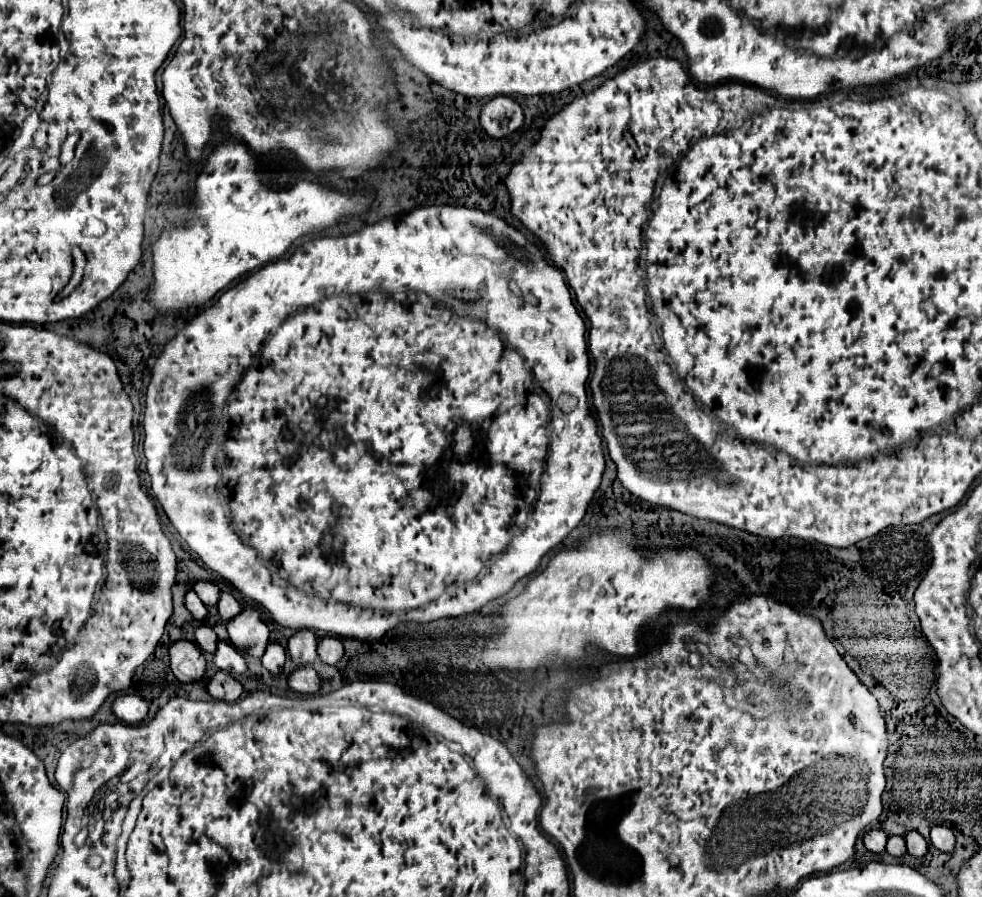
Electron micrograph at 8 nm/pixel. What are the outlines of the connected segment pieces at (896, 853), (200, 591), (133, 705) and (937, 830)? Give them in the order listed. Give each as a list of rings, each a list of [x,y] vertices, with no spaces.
[[[889,837],[889,841],[887,841],[887,853],[893,855],[893,857],[903,857],[907,853],[905,839],[903,837]]]
[[[199,581],[199,583],[195,583],[195,593],[199,595],[199,599],[207,605],[207,607],[215,607],[217,603],[219,603],[219,587],[215,585],[215,583],[211,583],[211,581]]]
[[[119,695],[115,701],[113,701],[113,713],[123,721],[123,723],[129,723],[129,725],[137,725],[141,723],[145,717],[147,717],[147,711],[149,711],[149,705],[143,697],[139,695]]]
[[[933,827],[931,829],[931,843],[943,853],[951,853],[955,849],[955,835],[949,827]]]

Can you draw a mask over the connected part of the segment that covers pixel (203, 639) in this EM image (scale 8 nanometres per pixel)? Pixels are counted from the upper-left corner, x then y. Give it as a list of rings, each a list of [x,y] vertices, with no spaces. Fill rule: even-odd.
[[[201,625],[201,627],[197,627],[195,629],[195,641],[197,641],[197,645],[205,651],[205,653],[215,653],[217,651],[217,635],[215,635],[215,631],[213,629],[209,629],[209,627],[205,627],[205,625]]]

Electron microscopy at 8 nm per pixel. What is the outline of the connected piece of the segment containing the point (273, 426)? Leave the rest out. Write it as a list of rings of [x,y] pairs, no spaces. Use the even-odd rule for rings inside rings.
[[[429,205],[429,207],[417,207],[417,209],[413,209],[413,211],[409,211],[409,213],[405,213],[405,215],[399,215],[399,217],[391,217],[391,219],[389,219],[389,217],[385,217],[385,219],[379,219],[379,221],[375,221],[375,223],[371,223],[371,225],[369,225],[369,223],[366,223],[366,222],[365,222],[365,221],[364,221],[364,220],[363,220],[363,218],[362,218],[362,220],[354,220],[354,222],[353,222],[353,223],[352,223],[352,230],[353,230],[353,231],[355,231],[355,233],[349,233],[349,235],[341,235],[341,237],[317,237],[317,239],[311,239],[311,241],[305,241],[305,243],[303,243],[303,245],[301,245],[301,247],[299,247],[299,249],[297,249],[297,251],[295,251],[295,253],[293,253],[293,255],[291,255],[291,257],[287,257],[287,259],[279,259],[279,261],[273,261],[273,263],[267,263],[267,265],[265,265],[265,267],[261,267],[261,269],[259,269],[259,271],[255,271],[255,273],[251,273],[251,275],[249,275],[249,277],[247,277],[247,279],[243,279],[243,281],[239,281],[239,283],[237,283],[237,285],[233,285],[233,287],[229,287],[229,289],[227,289],[227,291],[225,291],[225,293],[223,293],[223,295],[221,295],[221,297],[219,297],[219,299],[217,299],[217,303],[213,303],[213,305],[211,305],[211,307],[205,307],[205,309],[201,309],[201,311],[199,311],[199,313],[197,313],[197,315],[195,315],[195,317],[193,317],[193,319],[189,319],[189,321],[187,321],[187,323],[185,323],[185,327],[183,327],[183,329],[181,329],[181,331],[179,331],[179,333],[177,333],[177,335],[175,335],[175,337],[173,337],[173,339],[171,339],[171,341],[169,341],[169,343],[167,343],[167,345],[165,345],[165,349],[163,349],[163,351],[161,351],[161,355],[159,355],[159,357],[157,357],[157,361],[155,361],[155,367],[153,367],[153,371],[151,371],[151,383],[149,383],[149,387],[147,387],[147,397],[145,397],[145,419],[143,419],[143,429],[145,429],[145,457],[147,457],[147,471],[149,471],[149,475],[151,475],[151,489],[153,489],[153,495],[155,495],[155,497],[157,497],[157,501],[159,501],[159,503],[161,503],[161,507],[163,507],[163,511],[165,511],[165,515],[167,515],[167,517],[169,517],[169,521],[171,521],[171,523],[173,523],[173,527],[175,527],[175,529],[177,529],[177,533],[179,533],[179,535],[181,535],[181,537],[183,537],[183,539],[185,539],[185,543],[187,543],[187,545],[189,545],[189,547],[191,547],[191,549],[193,549],[193,551],[195,551],[195,553],[197,553],[197,555],[199,555],[199,557],[201,557],[201,559],[203,559],[203,563],[205,563],[205,565],[207,565],[207,567],[209,567],[209,569],[213,569],[213,571],[215,571],[215,573],[219,573],[219,575],[221,575],[221,577],[225,577],[225,579],[227,579],[227,581],[229,581],[229,583],[231,583],[231,585],[233,585],[233,587],[235,587],[235,589],[239,589],[239,591],[241,591],[241,593],[243,593],[243,595],[245,595],[245,597],[249,597],[249,599],[253,599],[253,601],[257,601],[257,603],[259,603],[259,605],[261,605],[261,607],[265,607],[265,609],[267,609],[267,611],[269,611],[269,613],[271,613],[271,617],[273,617],[273,619],[275,619],[275,621],[277,621],[277,623],[279,623],[279,625],[283,625],[283,627],[287,627],[287,629],[295,629],[295,631],[297,631],[297,629],[311,629],[311,631],[315,631],[315,629],[317,629],[317,631],[323,631],[323,633],[329,633],[329,635],[337,635],[337,637],[353,637],[353,639],[361,639],[361,641],[377,641],[377,639],[383,639],[383,635],[387,635],[387,633],[389,633],[389,631],[393,631],[393,629],[395,629],[395,627],[397,627],[397,625],[399,625],[399,623],[411,623],[411,621],[413,621],[413,623],[429,623],[429,621],[437,621],[437,619],[443,619],[443,617],[459,617],[459,615],[467,615],[467,613],[473,613],[473,611],[477,611],[477,609],[481,609],[481,607],[483,607],[483,605],[487,605],[487,603],[489,603],[489,601],[493,601],[493,599],[497,599],[497,597],[501,597],[501,595],[505,595],[505,593],[507,593],[507,591],[511,591],[511,589],[513,589],[513,585],[515,585],[515,583],[517,583],[517,581],[519,581],[519,579],[523,579],[523,577],[527,577],[527,575],[531,575],[531,573],[535,573],[535,571],[537,571],[537,567],[539,567],[539,563],[541,563],[541,559],[543,559],[543,557],[545,557],[545,555],[547,555],[547,553],[549,553],[549,551],[551,551],[551,549],[553,549],[553,547],[557,547],[557,545],[559,545],[559,543],[561,543],[561,541],[563,541],[563,539],[565,539],[565,537],[567,537],[567,535],[569,535],[569,533],[571,533],[571,531],[573,531],[573,529],[575,529],[575,527],[577,527],[577,525],[579,525],[579,523],[581,523],[581,519],[583,519],[583,517],[585,517],[585,513],[587,513],[587,507],[589,507],[589,503],[591,503],[591,499],[593,499],[593,495],[595,495],[595,491],[597,491],[597,489],[599,489],[599,485],[601,485],[601,477],[603,477],[603,471],[605,471],[605,468],[606,468],[606,461],[605,461],[605,458],[604,458],[604,454],[603,454],[603,445],[601,445],[601,437],[599,437],[599,433],[597,433],[597,421],[595,421],[595,417],[593,417],[593,415],[591,415],[591,409],[589,409],[589,403],[587,403],[587,387],[585,387],[585,385],[587,385],[587,379],[589,379],[589,353],[587,353],[587,341],[585,341],[585,321],[583,321],[583,319],[581,319],[581,315],[579,315],[579,311],[577,311],[577,309],[575,309],[575,305],[573,305],[573,299],[571,299],[571,293],[569,293],[569,289],[567,289],[567,283],[565,283],[565,279],[563,279],[563,273],[561,273],[561,271],[559,271],[559,267],[555,267],[555,265],[553,265],[553,263],[551,263],[551,261],[547,261],[547,257],[545,257],[545,253],[543,253],[543,249],[541,249],[541,247],[539,247],[539,245],[537,245],[537,243],[533,243],[533,241],[529,241],[529,239],[527,239],[527,237],[525,237],[525,235],[523,235],[523,233],[521,233],[521,231],[517,231],[517,229],[515,229],[515,227],[511,227],[511,225],[509,225],[509,223],[507,223],[507,221],[505,221],[505,219],[501,219],[501,217],[495,217],[495,215],[493,215],[493,213],[485,213],[485,211],[479,211],[479,209],[469,209],[469,207],[465,207],[465,205]],[[472,279],[477,279],[477,285],[483,285],[483,283],[485,283],[485,279],[487,279],[487,281],[493,281],[493,283],[497,283],[497,281],[509,281],[509,279],[515,279],[515,281],[517,281],[517,283],[519,283],[519,285],[535,285],[535,295],[533,295],[533,289],[531,289],[531,295],[529,295],[529,291],[527,291],[527,289],[525,289],[525,291],[523,291],[523,295],[519,295],[519,293],[507,293],[507,295],[487,295],[487,287],[485,287],[485,289],[481,289],[481,287],[477,287],[477,289],[479,289],[479,291],[475,291],[475,287],[471,287],[471,285],[470,285],[470,282],[471,282],[471,280],[472,280]],[[463,285],[469,285],[469,289],[471,289],[471,291],[467,291],[467,287],[463,287],[463,293],[461,293],[461,291],[459,291],[459,293],[457,293],[457,295],[453,295],[453,293],[451,293],[451,291],[455,291],[455,287],[453,287],[453,286],[463,286]],[[367,295],[371,295],[371,307],[379,307],[379,303],[375,303],[375,299],[383,299],[383,307],[387,307],[387,303],[395,303],[395,299],[407,299],[407,307],[415,307],[415,303],[419,303],[419,307],[421,307],[421,314],[413,314],[413,316],[400,316],[400,318],[387,318],[387,315],[383,315],[383,318],[375,318],[375,315],[371,315],[371,311],[367,311]],[[439,301],[443,301],[443,303],[445,303],[445,305],[447,305],[447,307],[451,307],[451,309],[453,309],[453,311],[457,311],[457,303],[459,303],[459,301],[463,301],[463,305],[465,305],[465,307],[467,307],[467,315],[471,315],[471,317],[475,317],[475,319],[471,319],[471,317],[459,317],[459,315],[455,315],[455,313],[453,313],[453,311],[451,311],[451,309],[447,309],[447,307],[445,307],[445,305],[443,305],[443,303],[439,303]],[[497,331],[499,331],[499,333],[505,333],[505,337],[507,337],[507,343],[511,343],[511,345],[507,345],[507,343],[505,343],[505,341],[503,341],[503,339],[501,339],[501,335],[499,335],[499,333],[497,333]],[[531,373],[533,373],[533,375],[535,375],[535,379],[537,379],[537,383],[539,383],[539,387],[541,387],[541,389],[543,389],[543,391],[545,391],[545,393],[547,393],[547,395],[549,395],[549,399],[551,399],[551,407],[549,407],[549,399],[547,399],[547,397],[545,397],[545,395],[541,395],[541,393],[539,393],[539,389],[537,389],[537,383],[535,383],[535,379],[533,379],[533,375],[531,375]],[[563,393],[569,393],[569,395],[573,395],[573,397],[577,397],[577,407],[575,407],[575,409],[573,409],[573,411],[571,411],[571,413],[563,413],[563,411],[561,411],[561,409],[559,409],[559,407],[557,407],[557,399],[559,399],[559,397],[561,397],[561,395],[563,395]],[[541,475],[543,475],[543,483],[541,483],[541,489],[539,489],[539,503],[535,503],[535,507],[533,507],[533,501],[535,501],[535,497],[537,497],[537,487],[539,487],[539,479],[541,479]],[[531,507],[533,507],[533,521],[531,521],[531,523],[529,523],[529,527],[527,527],[527,529],[525,529],[525,531],[523,531],[523,535],[521,535],[521,537],[515,537],[515,535],[517,535],[517,533],[519,533],[519,527],[521,527],[521,525],[523,525],[523,523],[525,523],[525,521],[527,521],[527,517],[529,517],[529,513],[531,513]],[[489,560],[492,560],[492,563],[495,563],[495,565],[493,565],[493,567],[491,567],[491,571],[487,571],[487,573],[485,573],[485,575],[481,575],[481,577],[479,577],[479,579],[477,579],[477,581],[473,581],[473,579],[476,579],[476,578],[477,578],[477,577],[478,577],[478,576],[479,576],[479,575],[480,575],[480,573],[481,573],[481,572],[482,572],[482,570],[483,570],[483,569],[484,569],[484,568],[485,568],[485,565],[486,565],[486,563],[487,563],[487,561],[489,561]],[[345,585],[347,585],[347,587],[349,587],[349,601],[347,601],[347,595],[345,595],[345,597],[343,597],[343,589],[345,589]]]

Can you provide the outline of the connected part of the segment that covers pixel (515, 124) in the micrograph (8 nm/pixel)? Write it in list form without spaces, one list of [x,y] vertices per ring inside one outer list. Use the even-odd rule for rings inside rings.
[[[493,97],[481,109],[481,125],[491,137],[505,137],[523,125],[523,109],[511,97]]]

